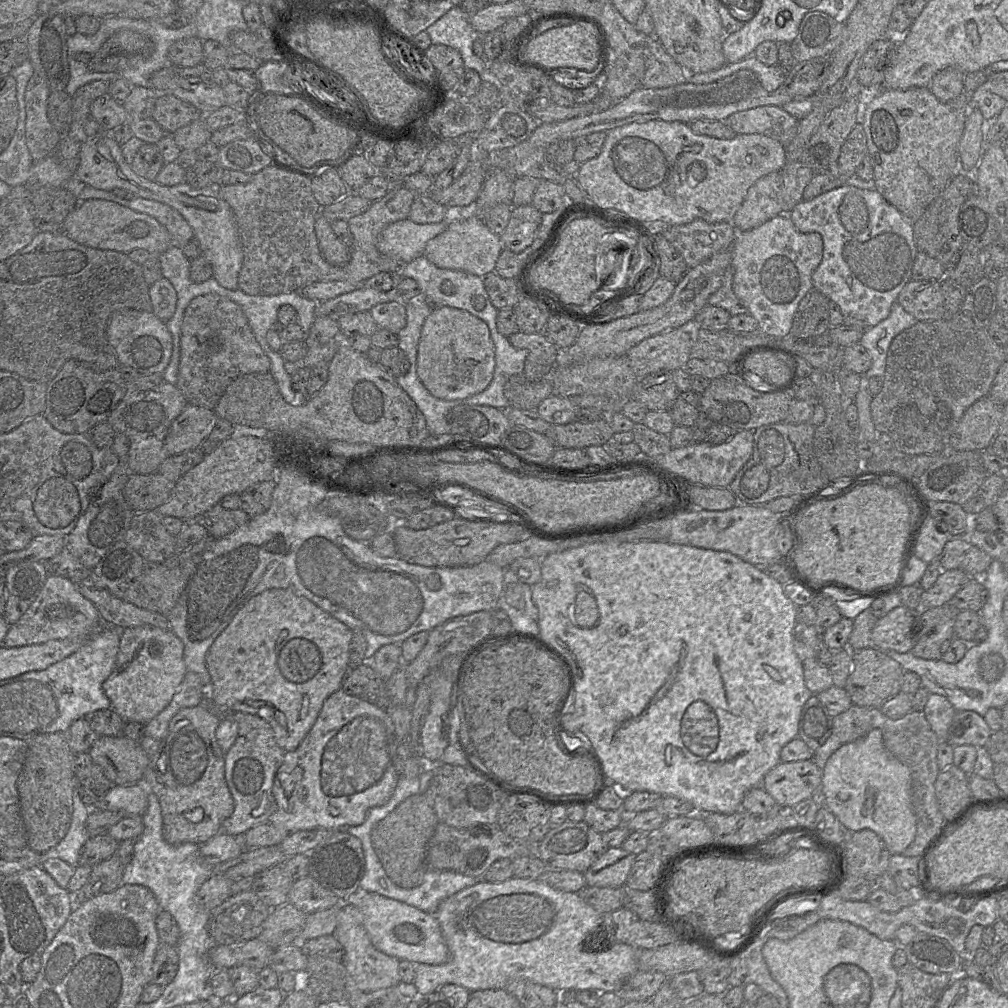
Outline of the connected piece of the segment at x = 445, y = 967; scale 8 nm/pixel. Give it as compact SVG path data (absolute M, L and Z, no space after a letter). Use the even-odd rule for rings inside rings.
M513 877L501 883L492 883L480 880L477 884L465 888L454 895L443 900L434 913L442 931L442 935L450 950L451 958L448 962L440 965L430 965L419 962L412 962L415 979L414 985L419 996L427 995L445 984L456 984L465 987L470 992L488 989L504 989L515 980L526 979L534 983L547 986L557 992L564 989L596 990L601 993L617 992L620 993L624 984L637 971L638 949L624 943L610 944L605 950L596 951L598 944L607 940L608 932L602 928L603 914L587 904L577 893L564 892L557 890L540 879L522 879Z

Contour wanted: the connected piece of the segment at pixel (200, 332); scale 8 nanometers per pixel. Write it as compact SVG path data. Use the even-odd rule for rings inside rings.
M218 294L194 298L181 326L176 387L188 404L214 410L227 386L238 376L270 371L271 361L257 342L241 307Z

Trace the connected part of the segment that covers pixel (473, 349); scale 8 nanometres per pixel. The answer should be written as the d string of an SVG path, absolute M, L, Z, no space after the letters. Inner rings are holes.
M433 307L421 330L417 352L417 375L436 398L463 400L484 391L495 370L494 343L485 321L454 307Z

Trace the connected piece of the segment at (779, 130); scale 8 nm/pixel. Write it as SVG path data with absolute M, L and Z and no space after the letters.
M758 106L733 113L725 119L737 134L762 134L788 145L795 137L799 120L780 106Z

